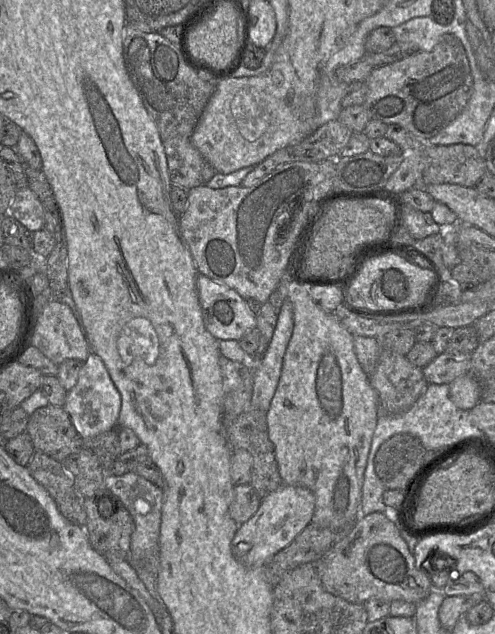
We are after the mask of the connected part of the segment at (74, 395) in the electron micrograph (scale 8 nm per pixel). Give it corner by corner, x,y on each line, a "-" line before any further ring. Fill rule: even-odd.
90,352
79,372
77,384
67,392
63,409
71,418
81,438
91,440
118,426
121,408
121,395
115,387
103,361

